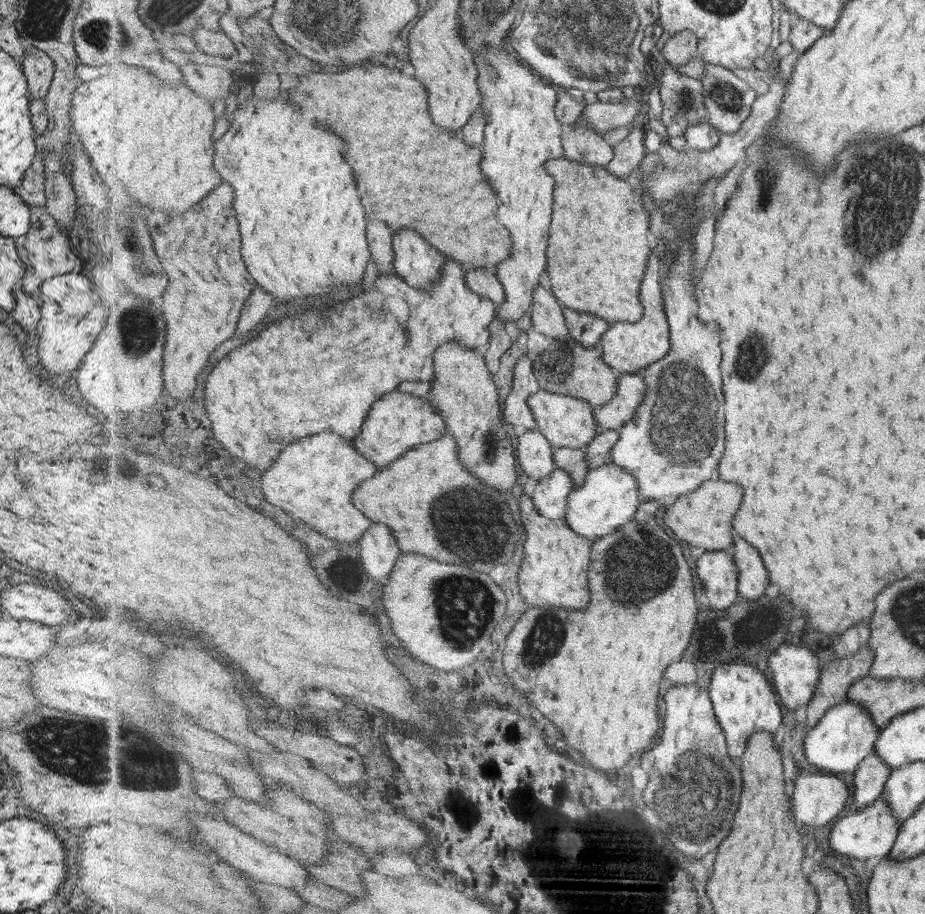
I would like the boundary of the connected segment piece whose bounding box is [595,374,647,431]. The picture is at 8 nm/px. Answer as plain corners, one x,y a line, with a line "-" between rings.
624,374
618,383
617,395
595,409
597,426
602,430
621,430
636,415
637,407
646,398
647,385
636,374

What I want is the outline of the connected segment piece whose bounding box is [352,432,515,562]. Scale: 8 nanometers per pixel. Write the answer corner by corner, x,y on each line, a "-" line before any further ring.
449,432
433,442
420,444
408,450
389,466
377,471
373,478
361,483
353,493
353,504
361,508
361,512
364,512
373,522
388,524
394,530
403,554
419,553
429,554
429,556
437,554
435,550
439,548
439,540
441,540
445,548
449,548
459,556
469,556
485,562
499,558
505,550
505,526
509,524
515,526
515,522
511,522
507,494
484,483
476,477
475,473
472,473
472,470
465,468
459,460
459,452
461,452
460,446
457,446
456,438

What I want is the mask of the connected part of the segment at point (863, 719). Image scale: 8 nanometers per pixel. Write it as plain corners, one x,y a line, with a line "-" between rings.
845,699
830,708
812,729
807,730
804,741
805,756
809,764
821,768
821,773
839,775
854,773
869,755
876,750
880,731
872,714
857,701

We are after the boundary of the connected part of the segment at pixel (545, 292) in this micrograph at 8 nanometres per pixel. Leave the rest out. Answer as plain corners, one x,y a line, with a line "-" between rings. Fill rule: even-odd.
539,284
534,290
532,328
551,341
571,338
564,315
564,306
547,284
545,286

